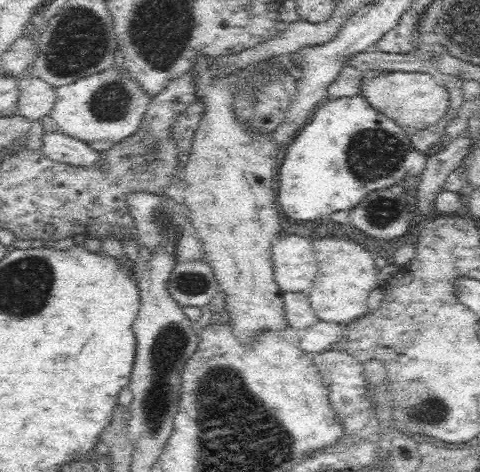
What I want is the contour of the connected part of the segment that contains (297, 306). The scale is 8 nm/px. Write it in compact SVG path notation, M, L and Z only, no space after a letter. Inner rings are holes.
M307 292L283 293L283 302L286 321L294 330L310 328L318 321Z

